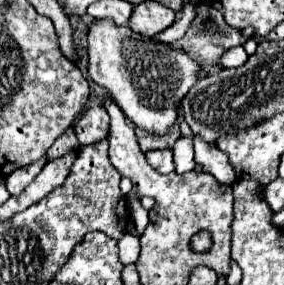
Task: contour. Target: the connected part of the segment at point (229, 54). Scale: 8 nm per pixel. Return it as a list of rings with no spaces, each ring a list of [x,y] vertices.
[[[237,46],[237,48],[231,48],[231,50],[227,50],[223,54],[219,66],[223,66],[223,68],[239,68],[239,66],[243,66],[247,62],[247,58],[249,58],[247,52],[241,46]]]

